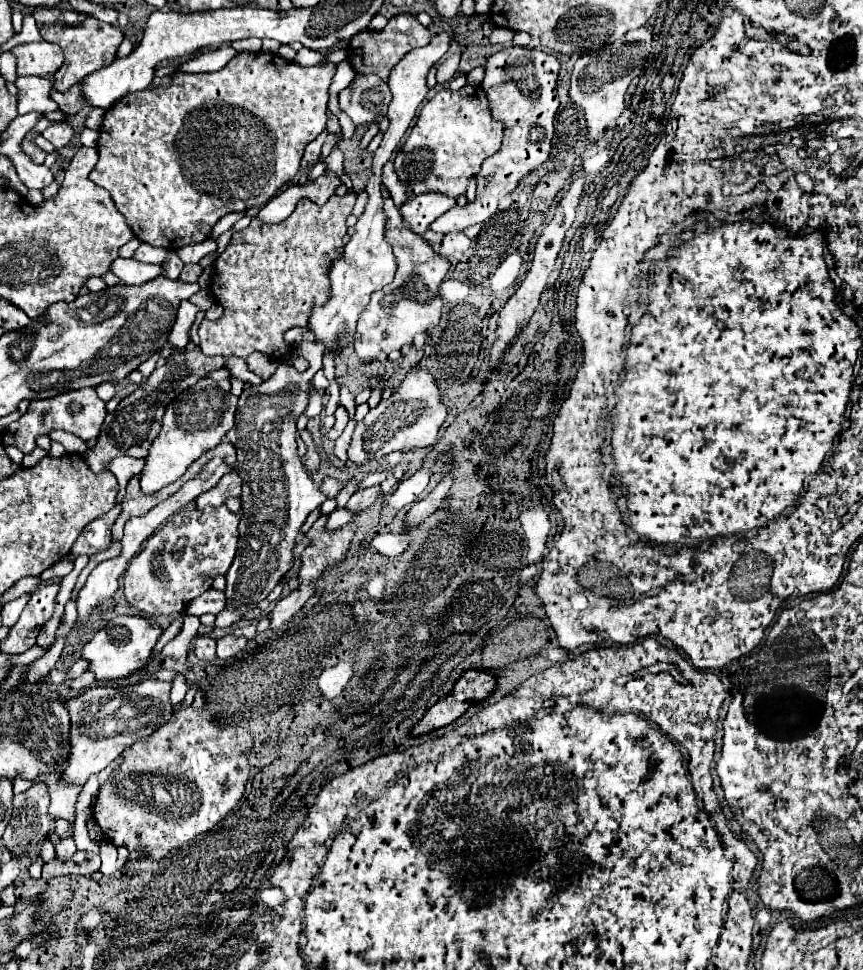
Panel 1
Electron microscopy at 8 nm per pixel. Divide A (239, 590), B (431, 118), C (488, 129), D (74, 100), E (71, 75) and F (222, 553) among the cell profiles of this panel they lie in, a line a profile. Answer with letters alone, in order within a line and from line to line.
A
B C
D
E
F

